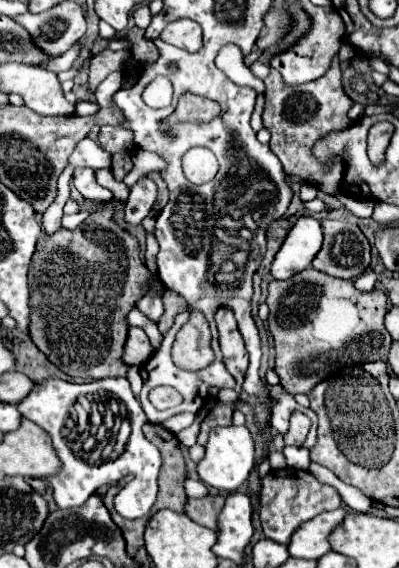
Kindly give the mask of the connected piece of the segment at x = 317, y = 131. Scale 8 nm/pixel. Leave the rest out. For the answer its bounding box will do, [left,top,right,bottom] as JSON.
[264,58,352,194]

